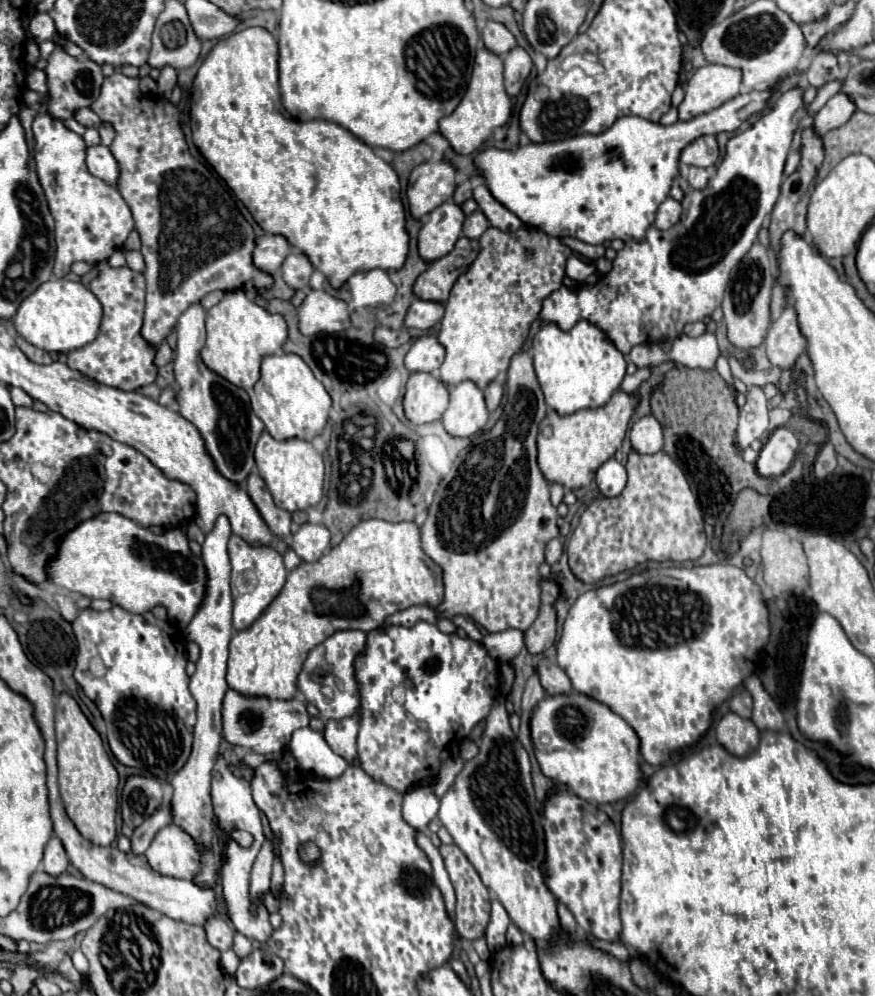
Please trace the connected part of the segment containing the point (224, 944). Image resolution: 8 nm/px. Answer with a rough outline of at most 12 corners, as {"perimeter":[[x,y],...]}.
{"perimeter":[[221,917],[205,925],[207,939],[219,951],[233,945],[235,929]]}

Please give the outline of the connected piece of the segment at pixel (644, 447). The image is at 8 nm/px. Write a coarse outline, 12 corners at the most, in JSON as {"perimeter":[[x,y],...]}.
{"perimeter":[[653,415],[633,423],[637,453],[663,449],[663,427]]}

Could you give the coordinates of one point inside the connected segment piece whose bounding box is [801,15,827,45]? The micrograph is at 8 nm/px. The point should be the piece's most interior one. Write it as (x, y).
(815, 30)

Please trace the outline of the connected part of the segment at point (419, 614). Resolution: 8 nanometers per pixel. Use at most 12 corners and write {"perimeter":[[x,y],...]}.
{"perimeter":[[413,605],[391,615],[385,625],[437,623],[437,609]]}

